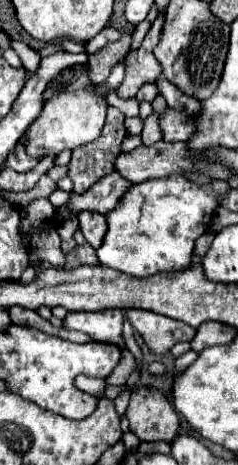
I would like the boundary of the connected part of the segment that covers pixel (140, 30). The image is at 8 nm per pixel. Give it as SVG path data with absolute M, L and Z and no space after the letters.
M144 20L143 22L141 22L140 24L136 26L132 34L132 44L131 44L131 49L129 53L133 52L140 46L140 43L143 41L150 27L151 27L151 22L147 20Z

